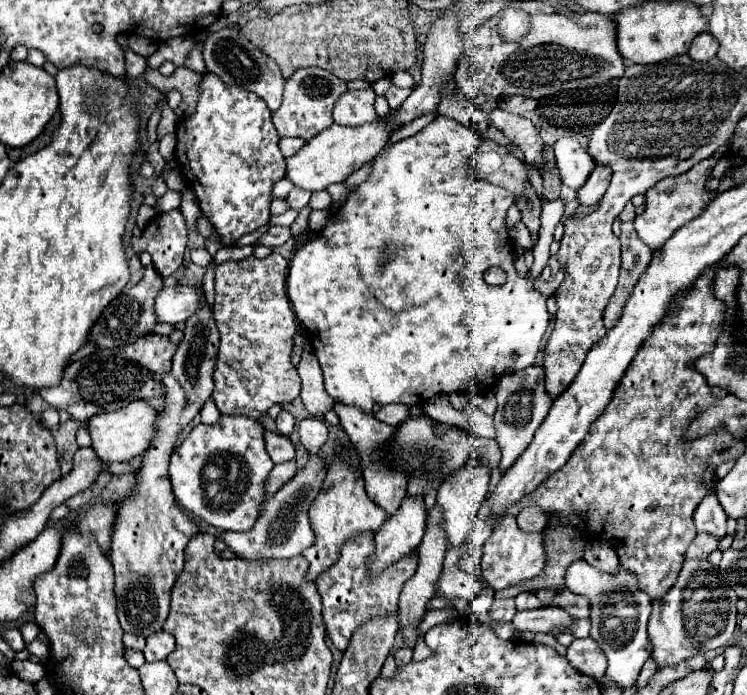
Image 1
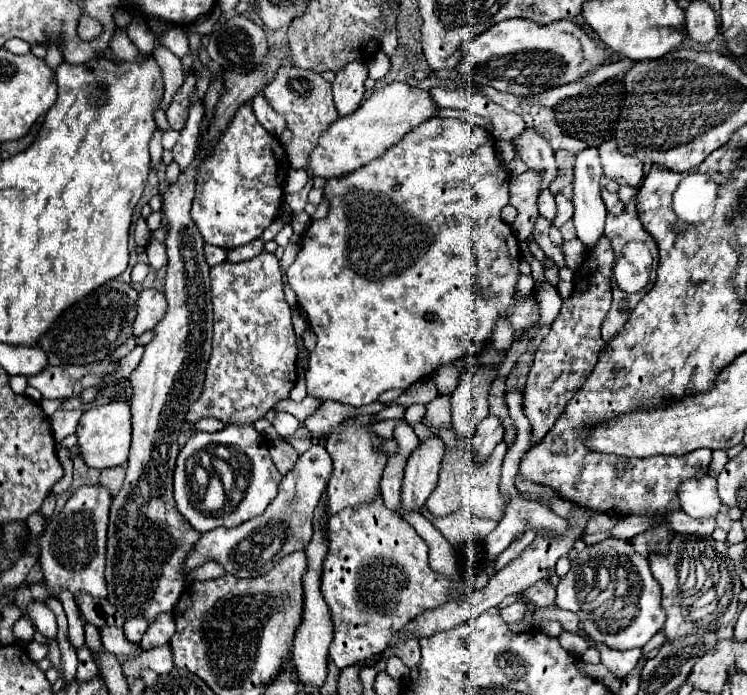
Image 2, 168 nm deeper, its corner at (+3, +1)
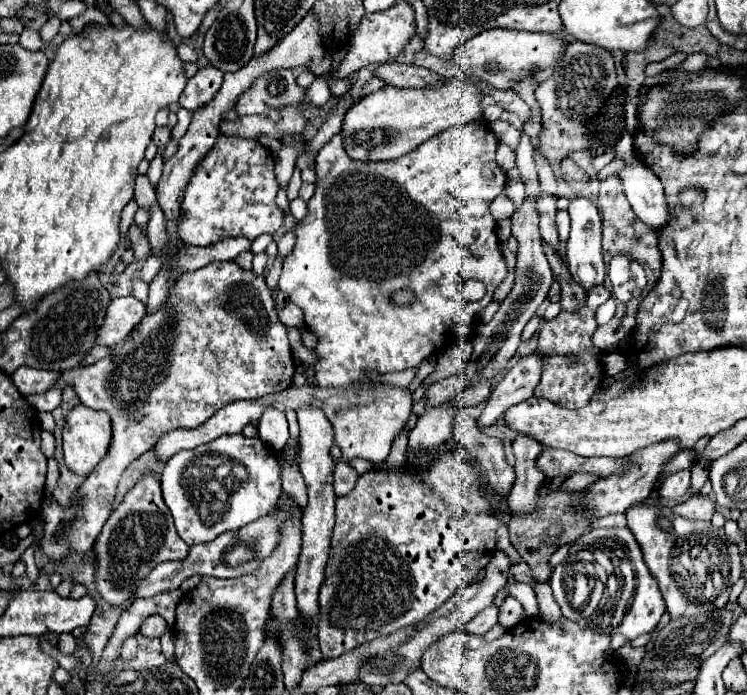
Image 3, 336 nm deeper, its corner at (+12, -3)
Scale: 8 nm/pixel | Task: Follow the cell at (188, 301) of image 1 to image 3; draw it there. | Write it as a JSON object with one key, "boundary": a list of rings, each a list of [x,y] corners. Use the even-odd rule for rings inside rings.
{"boundary":[[[134,296],[114,298],[108,304],[108,314],[104,324],[100,326],[96,344],[114,346],[116,342],[120,342],[124,336],[132,332],[132,328],[142,320],[144,312],[146,312],[146,306]]]}

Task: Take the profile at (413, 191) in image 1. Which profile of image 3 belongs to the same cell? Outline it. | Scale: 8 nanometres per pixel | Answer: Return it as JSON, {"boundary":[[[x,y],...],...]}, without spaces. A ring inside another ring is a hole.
{"boundary":[[[472,122],[472,124],[462,124],[462,126],[456,126],[456,128],[448,128],[448,130],[440,132],[438,136],[432,136],[430,140],[420,144],[414,152],[408,152],[408,156],[400,156],[400,158],[390,160],[390,162],[360,162],[360,160],[352,160],[344,152],[342,140],[344,140],[344,136],[342,136],[342,132],[338,132],[336,136],[332,136],[322,146],[322,150],[316,156],[316,162],[314,162],[314,170],[316,170],[316,176],[318,176],[316,192],[308,200],[308,214],[306,214],[306,218],[300,220],[296,230],[294,230],[296,244],[294,244],[294,250],[290,252],[290,256],[286,256],[284,268],[282,268],[282,274],[280,274],[280,290],[286,292],[290,296],[290,300],[304,310],[304,322],[306,322],[308,330],[312,330],[318,336],[316,354],[318,354],[320,360],[314,364],[314,372],[316,372],[314,382],[316,382],[316,386],[336,386],[336,388],[348,388],[356,380],[358,382],[360,380],[368,380],[368,382],[376,384],[374,380],[370,380],[366,376],[366,372],[364,372],[366,368],[378,370],[380,374],[398,372],[398,370],[406,370],[406,368],[416,368],[424,358],[434,354],[434,350],[444,344],[444,336],[446,336],[446,332],[452,326],[456,326],[456,324],[470,326],[474,322],[474,314],[490,304],[494,288],[508,274],[506,258],[502,254],[500,240],[496,236],[496,220],[490,214],[490,202],[504,190],[506,174],[496,164],[498,138],[494,136],[494,132],[488,126],[482,126],[480,122]],[[470,278],[476,278],[476,280],[486,284],[486,296],[480,302],[464,300],[460,290],[458,290],[460,282],[466,282]],[[402,288],[414,290],[418,300],[414,304],[410,304],[410,306],[394,306],[394,304],[390,304],[390,294],[396,292],[396,290],[402,290]]]}

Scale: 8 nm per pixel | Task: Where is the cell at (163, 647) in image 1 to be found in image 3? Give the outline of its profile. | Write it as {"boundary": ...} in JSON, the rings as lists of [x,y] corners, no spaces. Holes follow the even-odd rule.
{"boundary":[[[160,614],[148,616],[148,618],[144,620],[142,628],[140,628],[140,632],[142,632],[144,636],[150,636],[150,638],[160,638],[166,630],[168,630],[168,624],[166,624],[166,620],[164,620]]]}

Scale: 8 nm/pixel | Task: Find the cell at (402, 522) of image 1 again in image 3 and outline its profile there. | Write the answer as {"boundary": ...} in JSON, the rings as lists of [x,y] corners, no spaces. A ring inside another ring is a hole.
{"boundary":[[[452,400],[438,406],[426,406],[426,410],[418,416],[418,422],[408,436],[408,448],[434,448],[446,442],[446,438],[450,438],[452,434],[452,420],[456,410],[458,408],[452,406]]]}

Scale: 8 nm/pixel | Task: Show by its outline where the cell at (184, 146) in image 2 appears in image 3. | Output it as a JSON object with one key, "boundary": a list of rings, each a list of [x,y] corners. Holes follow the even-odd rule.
{"boundary":[[[206,66],[206,68],[198,70],[188,80],[184,92],[180,94],[180,100],[178,100],[180,106],[190,112],[204,106],[208,100],[212,100],[212,96],[216,96],[222,80],[224,80],[224,72],[216,70],[214,66]]]}

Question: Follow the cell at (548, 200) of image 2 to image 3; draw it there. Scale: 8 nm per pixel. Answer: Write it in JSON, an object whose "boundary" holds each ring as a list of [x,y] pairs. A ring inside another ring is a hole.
{"boundary":[[[560,210],[556,214],[556,226],[558,226],[558,234],[560,234],[560,240],[568,240],[568,232],[570,232],[570,218],[566,216],[566,210]]]}

